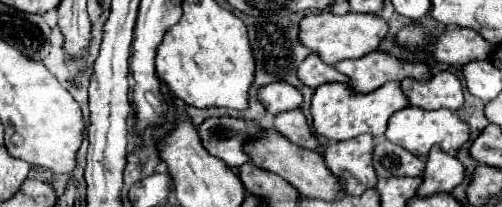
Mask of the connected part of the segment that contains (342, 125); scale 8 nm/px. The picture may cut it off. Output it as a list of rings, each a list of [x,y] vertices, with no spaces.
[[[388,82],[368,94],[354,94],[346,84],[322,84],[314,90],[310,112],[312,112],[312,126],[318,136],[324,136],[328,140],[350,140],[364,132],[372,134],[374,138],[384,136],[388,118],[396,110],[406,106],[408,102],[406,96],[402,96],[400,92],[398,82]]]

